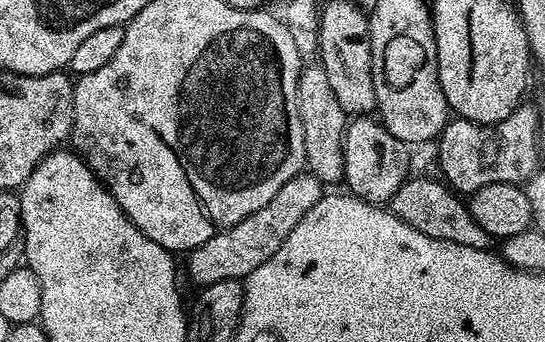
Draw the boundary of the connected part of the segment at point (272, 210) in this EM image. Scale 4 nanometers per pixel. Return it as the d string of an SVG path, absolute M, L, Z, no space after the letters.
M308 172L298 174L293 176L293 180L289 180L289 184L283 185L281 192L277 192L277 196L273 196L273 200L265 204L265 208L233 224L233 228L222 230L209 240L205 240L205 244L186 255L187 262L199 281L198 285L205 287L217 280L234 278L246 280L253 272L253 268L261 268L261 264L265 264L265 260L269 260L269 256L273 256L273 252L277 252L277 248L285 244L285 236L289 236L293 228L297 228L301 216L305 216L305 212L309 212L313 204L322 200L324 193L325 186L319 182L317 176Z

